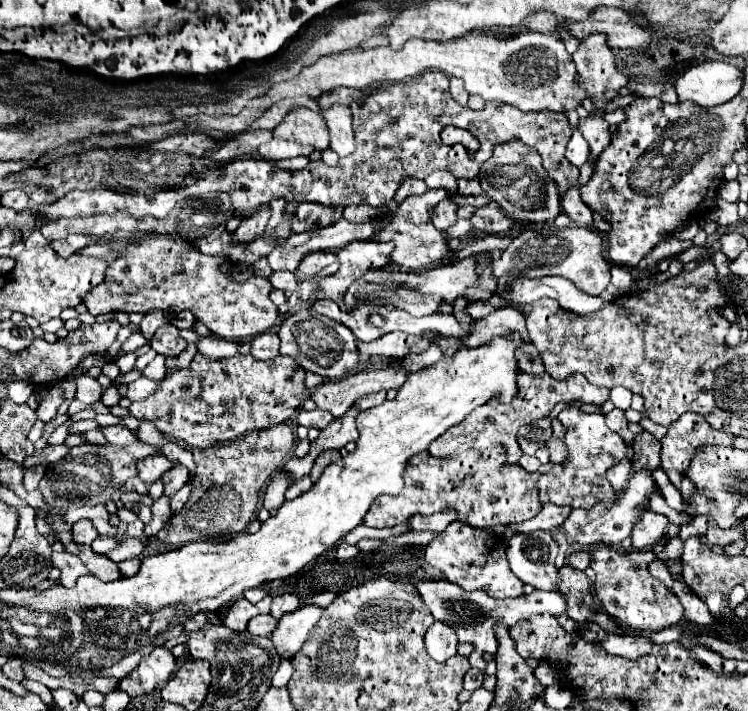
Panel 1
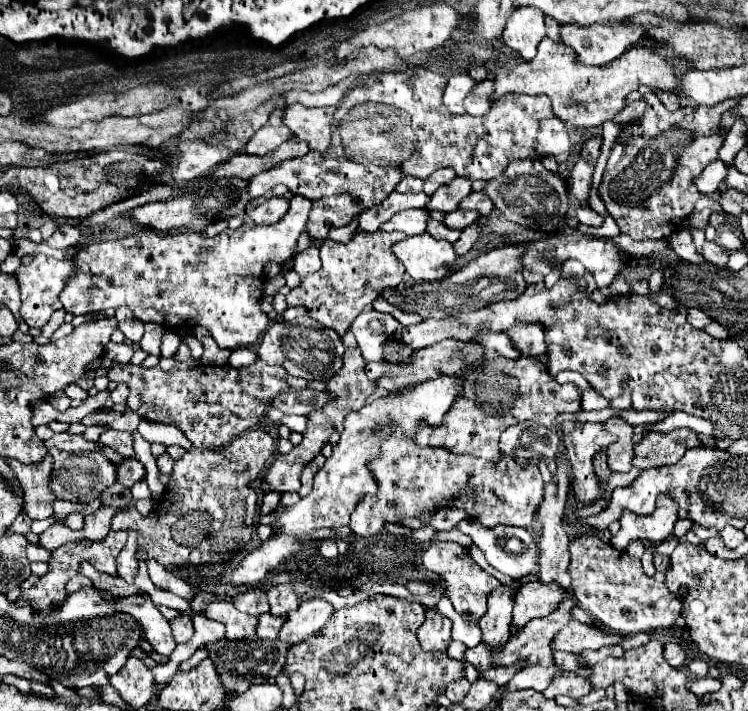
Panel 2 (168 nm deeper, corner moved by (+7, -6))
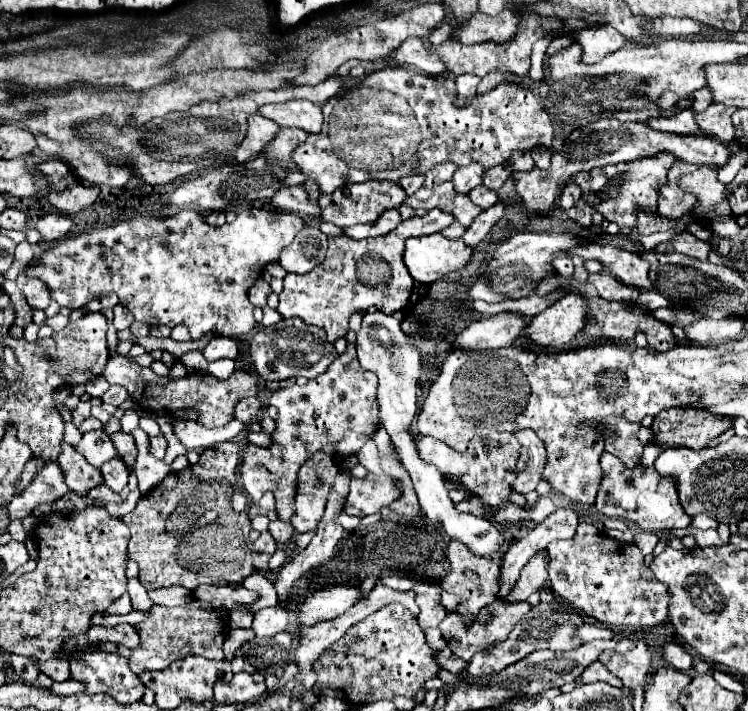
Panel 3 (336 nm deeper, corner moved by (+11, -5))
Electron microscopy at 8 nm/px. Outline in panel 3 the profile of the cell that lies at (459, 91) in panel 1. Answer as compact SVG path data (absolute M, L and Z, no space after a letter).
M460 74L456 78L456 86L458 86L458 92L460 92L458 104L464 104L464 100L470 100L476 94L478 82L480 82L480 76L474 76L474 74Z

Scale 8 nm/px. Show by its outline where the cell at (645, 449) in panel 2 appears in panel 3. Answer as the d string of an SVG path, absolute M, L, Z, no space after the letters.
M700 402L696 406L668 408L660 412L652 424L656 434L654 442L658 442L662 450L678 446L700 450L728 428L732 428L732 420L708 412Z

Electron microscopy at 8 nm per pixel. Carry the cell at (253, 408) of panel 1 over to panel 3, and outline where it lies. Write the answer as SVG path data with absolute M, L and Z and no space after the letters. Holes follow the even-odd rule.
M114 354L108 360L104 378L110 384L124 386L136 404L140 404L142 408L148 408L152 412L158 412L158 414L172 412L176 408L196 408L200 412L200 422L206 424L208 428L228 424L232 420L232 408L236 406L236 402L246 396L258 394L258 376L246 372L244 368L236 368L234 374L226 380L218 380L204 372L194 372L180 380L168 380L166 376L158 376L150 368L142 368L136 362L130 362L128 358L124 358L120 354ZM174 400L176 400L176 404L174 404Z

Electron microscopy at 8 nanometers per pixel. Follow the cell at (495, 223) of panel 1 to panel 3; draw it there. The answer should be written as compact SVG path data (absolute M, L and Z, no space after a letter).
M430 210L422 218L414 216L404 220L392 232L378 238L352 240L346 236L328 236L326 258L314 270L306 274L288 273L284 278L284 290L280 292L278 312L282 318L302 318L306 324L326 330L328 342L344 338L348 332L348 320L354 312L376 306L384 314L396 314L408 308L412 296L412 276L402 260L404 240L412 236L428 236L440 232L452 224L452 216L440 210Z

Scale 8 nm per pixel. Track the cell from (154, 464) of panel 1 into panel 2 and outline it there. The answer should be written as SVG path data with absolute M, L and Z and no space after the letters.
M132 457L132 459L126 459L124 463L118 465L116 475L118 475L118 481L124 487L132 487L134 483L138 483L138 481L142 481L146 477L146 469L138 459Z

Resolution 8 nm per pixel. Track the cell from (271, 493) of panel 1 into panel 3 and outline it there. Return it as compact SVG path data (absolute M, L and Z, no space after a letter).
M264 494L258 502L252 502L250 508L248 508L248 516L254 518L258 514L264 514L268 516L268 520L276 520L276 510L274 510L274 504L272 504L272 494Z

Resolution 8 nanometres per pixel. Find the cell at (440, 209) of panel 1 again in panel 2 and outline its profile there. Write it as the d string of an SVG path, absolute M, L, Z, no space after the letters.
M406 209L390 217L380 231L402 231L406 235L422 235L428 229L430 213L428 209Z

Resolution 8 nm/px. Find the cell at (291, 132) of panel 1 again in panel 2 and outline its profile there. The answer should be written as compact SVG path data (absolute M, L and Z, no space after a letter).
M274 109L268 123L254 133L254 137L248 141L246 145L246 153L248 155L258 155L264 157L268 153L274 153L282 143L286 143L288 139L292 139L294 135L288 131L288 127L282 121L284 117L284 109Z

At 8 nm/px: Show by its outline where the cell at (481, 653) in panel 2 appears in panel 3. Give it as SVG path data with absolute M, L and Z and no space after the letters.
M444 648L444 650L438 650L438 662L440 662L440 668L444 666L448 672L452 674L458 674L462 670L466 670L468 662L462 662L462 660L456 660L454 652L450 652L450 648Z

